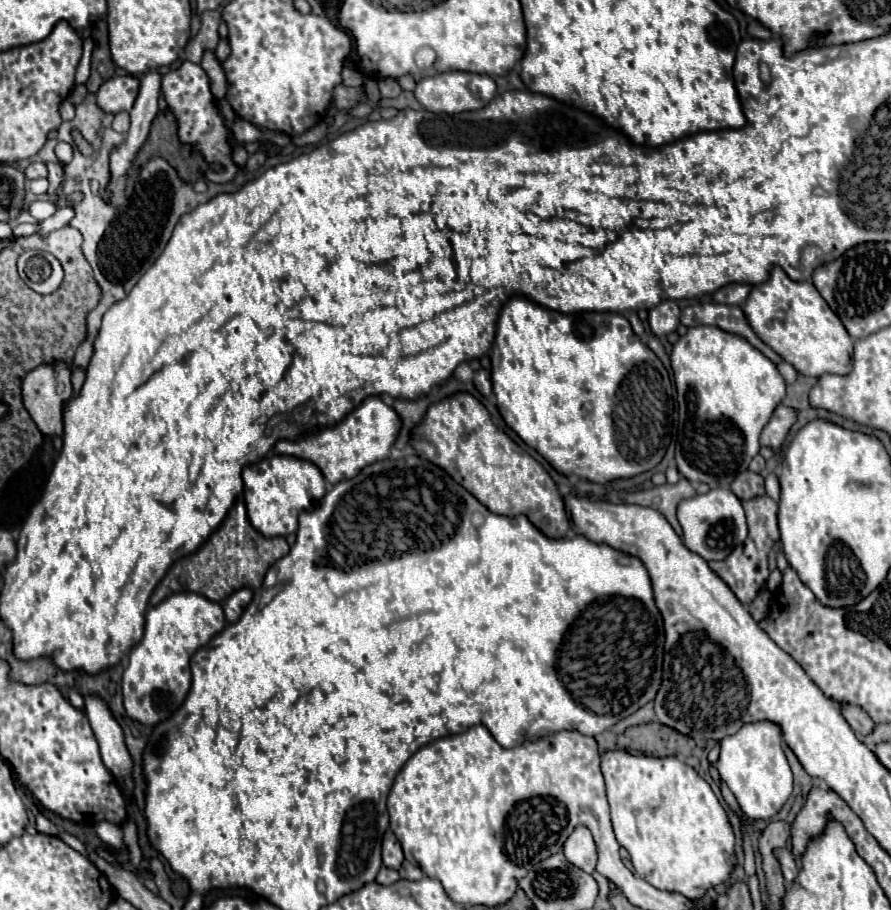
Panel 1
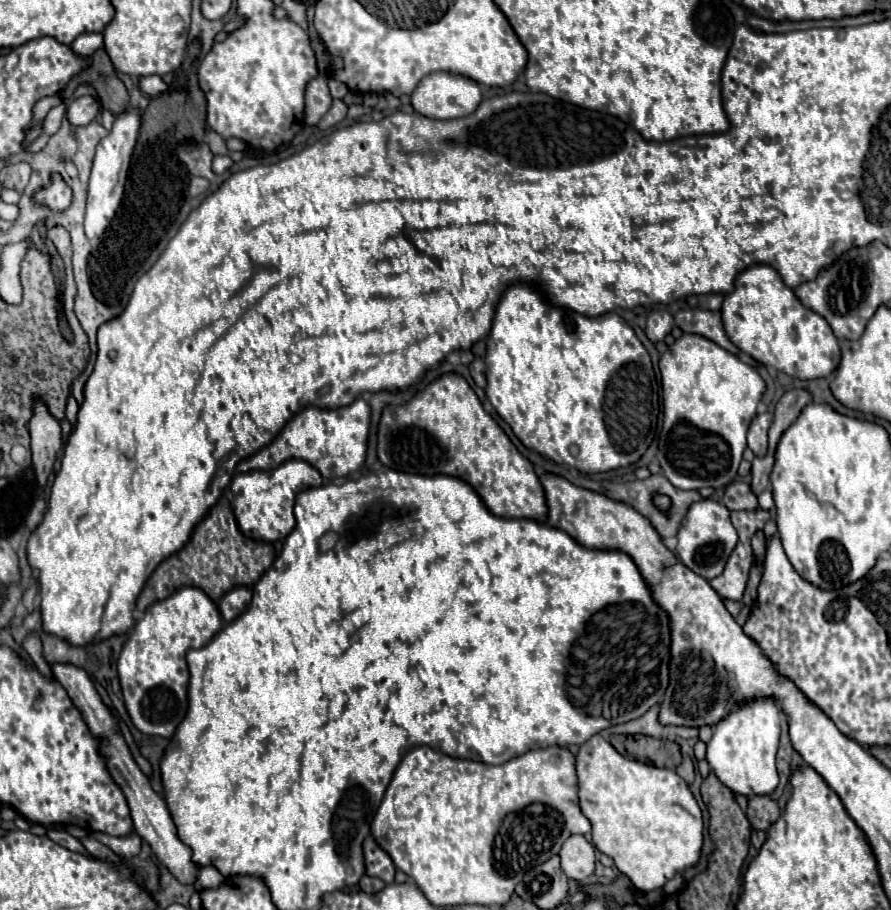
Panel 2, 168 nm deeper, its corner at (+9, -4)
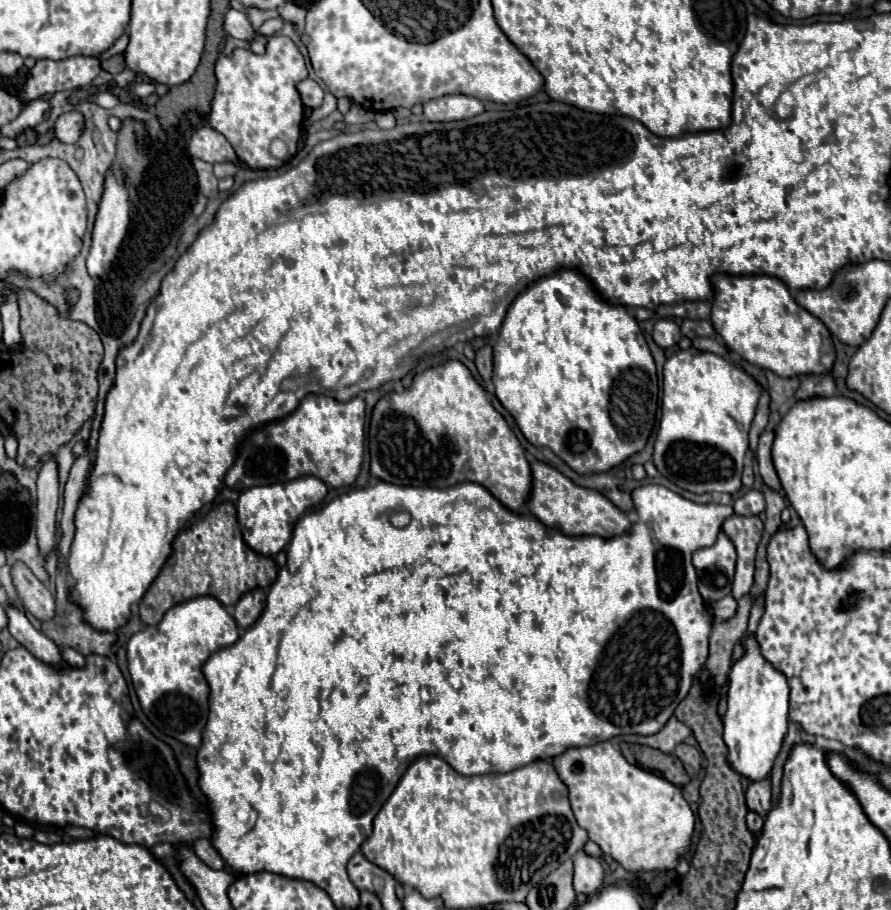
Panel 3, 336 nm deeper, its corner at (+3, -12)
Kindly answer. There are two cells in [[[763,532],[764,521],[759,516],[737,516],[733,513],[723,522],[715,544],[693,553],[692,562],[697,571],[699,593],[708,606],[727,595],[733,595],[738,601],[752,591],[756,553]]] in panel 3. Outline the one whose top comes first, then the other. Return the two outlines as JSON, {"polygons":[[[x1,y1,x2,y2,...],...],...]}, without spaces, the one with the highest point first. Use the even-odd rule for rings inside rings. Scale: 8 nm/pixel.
{"polygons":[[[733,513,723,522,721,531,731,540,737,553,732,595,738,601,752,591,756,553,762,540,764,521,759,516,737,516]],[[719,531,713,546,693,553,692,562,697,571,699,593,708,606,732,595,736,558,735,546,722,531]]]}

